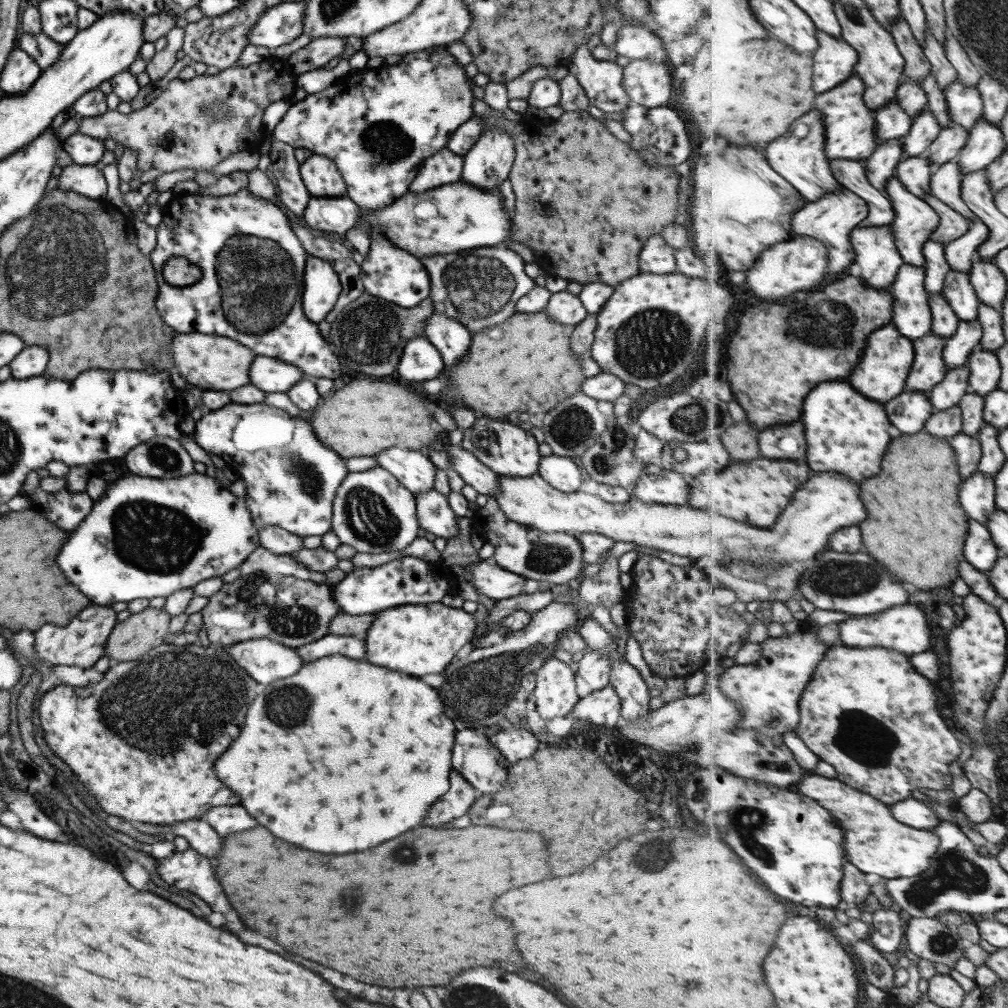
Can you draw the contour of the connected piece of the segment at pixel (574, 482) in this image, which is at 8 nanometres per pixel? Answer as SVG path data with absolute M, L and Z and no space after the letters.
M541 456L537 470L544 482L558 492L576 492L582 483L579 468L569 457Z

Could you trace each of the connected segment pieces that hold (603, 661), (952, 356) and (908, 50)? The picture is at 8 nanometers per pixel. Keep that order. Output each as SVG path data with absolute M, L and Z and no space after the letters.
M584 650L575 665L576 675L580 676L592 691L603 689L609 682L611 658L599 650Z
M979 319L961 321L958 331L948 338L944 349L943 357L948 368L961 368L968 364L970 357L980 348L983 335L983 326Z
M901 18L889 30L907 62L903 79L915 78L915 80L923 80L926 76L929 76L933 66L929 62L927 54L925 54L924 46L921 46L919 40L915 38L911 26Z

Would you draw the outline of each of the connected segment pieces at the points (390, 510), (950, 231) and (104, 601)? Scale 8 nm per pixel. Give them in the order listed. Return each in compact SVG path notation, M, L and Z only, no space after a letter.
M379 466L362 472L347 473L336 489L332 500L330 530L337 536L340 544L347 544L347 546L355 548L355 552L381 554L401 550L417 538L419 527L416 519L414 494L408 492L392 474Z
M927 193L924 199L941 218L940 226L935 230L934 235L930 237L930 241L947 245L968 232L971 222L967 218L944 204L943 200L939 200L935 194Z
M193 471L191 474L180 476L179 478L172 479L158 479L155 477L141 477L129 472L129 474L106 484L106 489L103 495L97 500L93 501L91 510L83 520L79 521L79 525L75 527L71 532L68 532L67 540L61 544L59 548L59 554L55 558L57 562L57 568L61 570L63 578L67 582L73 582L79 592L83 596L89 598L89 604L93 606L109 606L114 602L131 602L135 598L165 598L177 590L183 590L183 588L192 588L201 582L201 580L207 580L207 578L217 578L217 576L223 576L225 572L237 568L251 552L254 552L255 548L259 547L258 543L258 530L253 527L253 521L251 521L251 515L245 507L245 501L241 497L234 496L225 488L221 488L216 479L207 476L205 473L200 474Z

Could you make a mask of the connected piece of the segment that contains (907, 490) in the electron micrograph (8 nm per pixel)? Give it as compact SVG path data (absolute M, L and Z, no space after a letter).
M926 430L916 432L915 434L903 434L901 438L893 440L891 442L891 448L887 450L887 456L883 458L883 472L879 474L879 478L871 478L867 480L861 488L861 496L863 496L863 504L865 508L869 510L869 518L861 524L861 530L863 530L863 544L869 548L869 554L873 558L877 558L885 568L887 572L891 572L891 576L903 584L913 584L917 586L919 590L931 590L931 588L945 588L945 586L951 586L959 574L959 562L963 558L963 546L965 546L965 536L969 532L969 518L959 502L959 488L961 488L961 474L957 472L959 470L959 458L957 458L957 452L955 448L951 446L949 439L937 438L933 434L929 434Z

